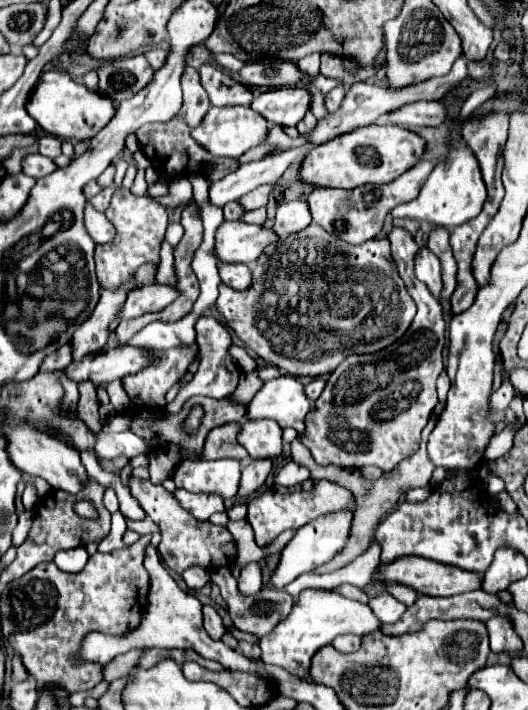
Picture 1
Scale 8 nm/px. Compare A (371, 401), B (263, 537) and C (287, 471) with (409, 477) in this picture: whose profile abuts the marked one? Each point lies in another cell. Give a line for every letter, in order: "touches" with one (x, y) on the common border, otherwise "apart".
A: touches (324, 465)
B: touches (337, 485)
C: touches (305, 466)

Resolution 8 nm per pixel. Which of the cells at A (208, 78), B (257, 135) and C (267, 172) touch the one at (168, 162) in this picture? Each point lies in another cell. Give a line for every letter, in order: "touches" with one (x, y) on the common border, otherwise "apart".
A: touches (204, 89)
B: touches (202, 146)
C: touches (225, 175)

